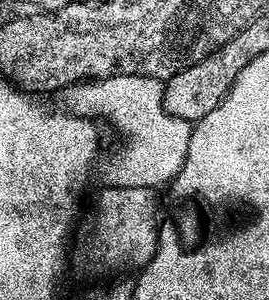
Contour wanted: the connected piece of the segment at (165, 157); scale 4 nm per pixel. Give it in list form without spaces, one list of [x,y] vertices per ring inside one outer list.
[[[114,76],[85,80],[65,87],[61,93],[63,107],[71,114],[93,120],[107,120],[126,137],[126,146],[119,152],[118,161],[110,166],[113,187],[142,187],[155,189],[176,178],[189,152],[191,123],[172,117],[164,106],[163,83],[142,76]]]

